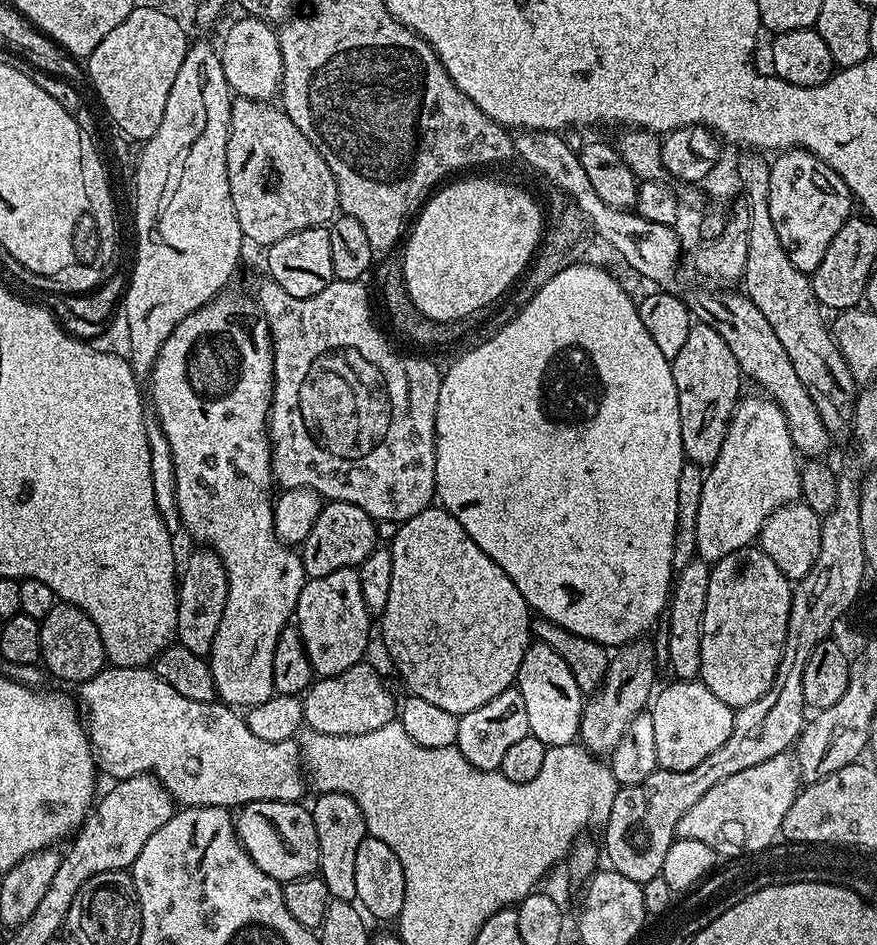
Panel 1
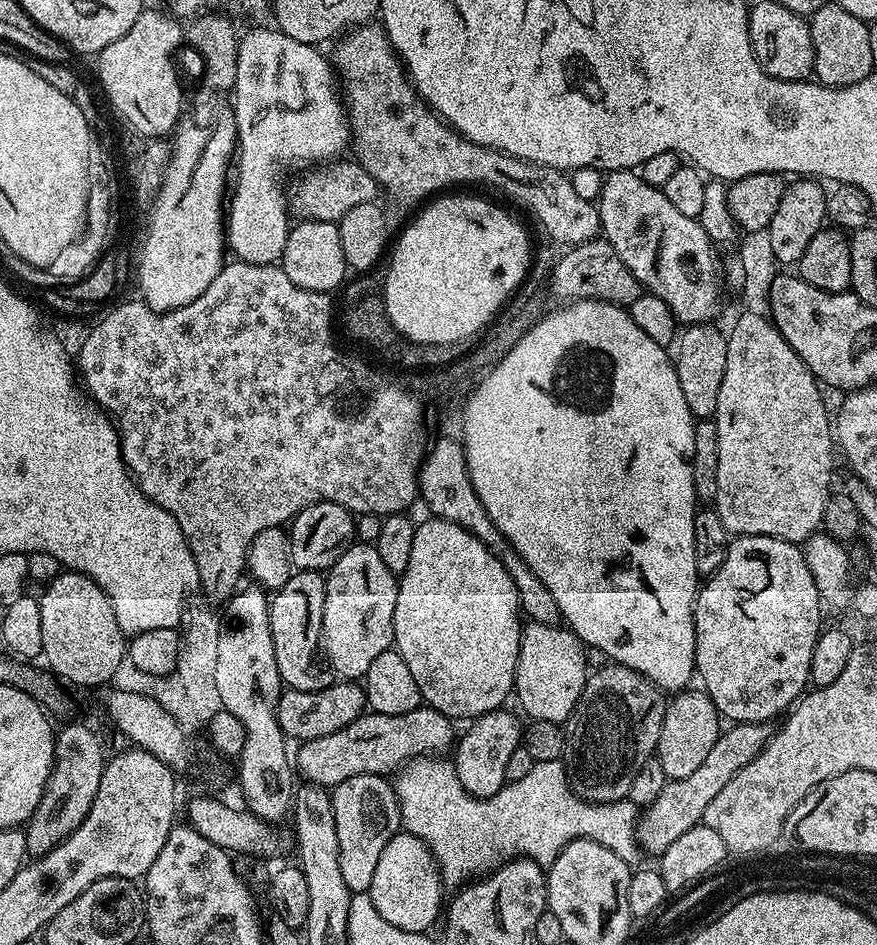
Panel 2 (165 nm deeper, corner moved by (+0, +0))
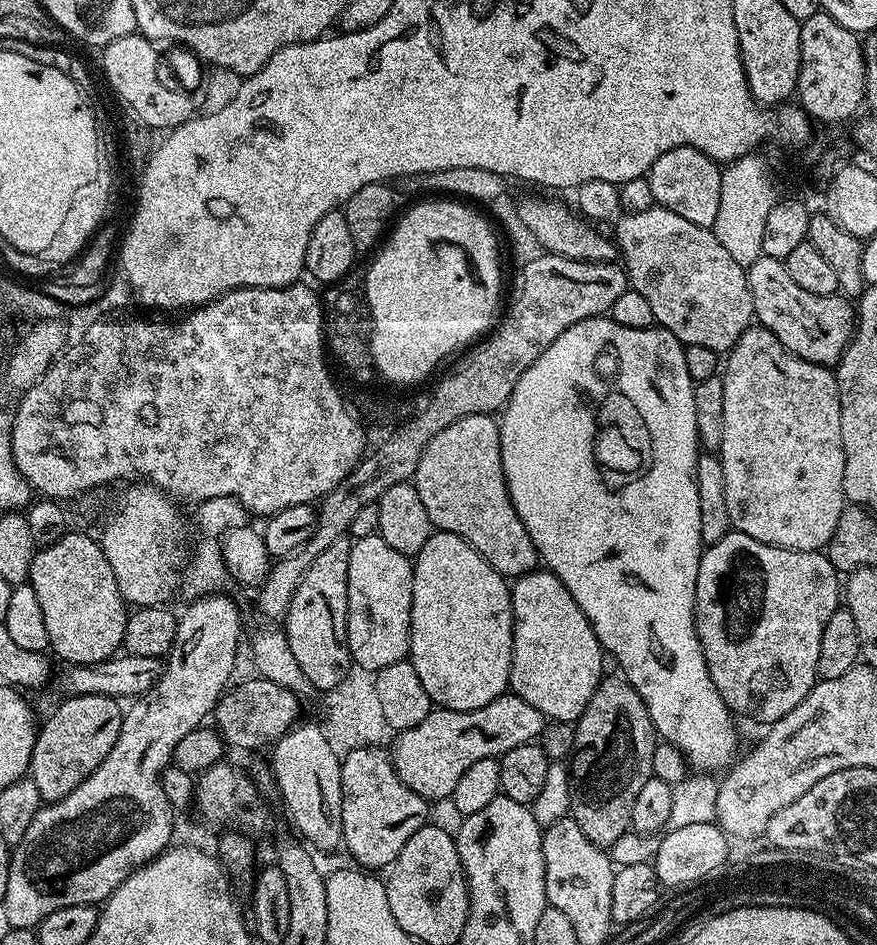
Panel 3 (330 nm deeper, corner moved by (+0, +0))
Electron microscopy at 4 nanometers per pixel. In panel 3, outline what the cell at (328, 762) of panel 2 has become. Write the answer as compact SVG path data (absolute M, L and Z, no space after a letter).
M515 694L500 696L490 702L490 706L478 710L459 712L437 707L426 714L418 726L395 733L390 744L392 765L398 778L402 778L414 794L429 802L447 801L454 786L458 786L458 778L462 778L474 762L499 758L514 750L514 746L539 741L545 723L546 717L541 712Z

